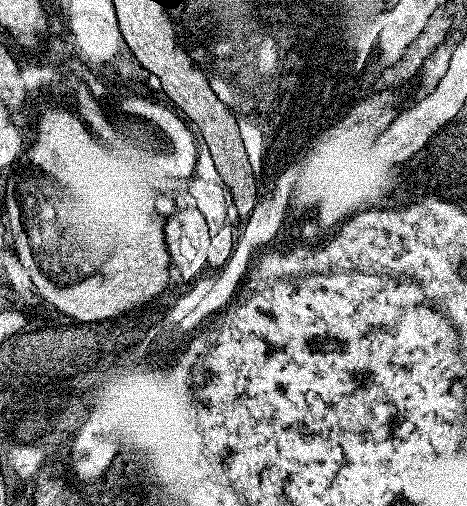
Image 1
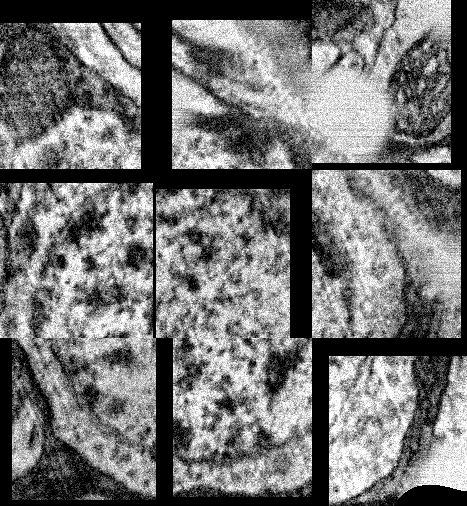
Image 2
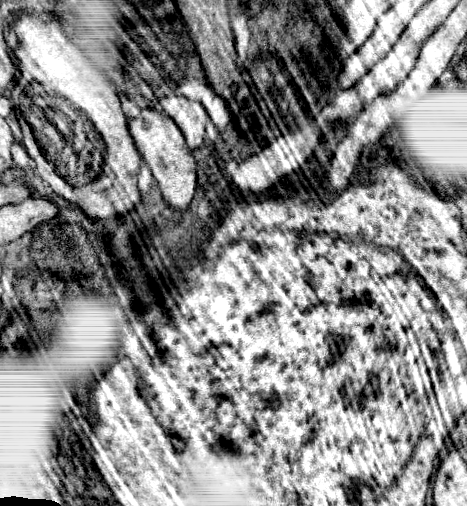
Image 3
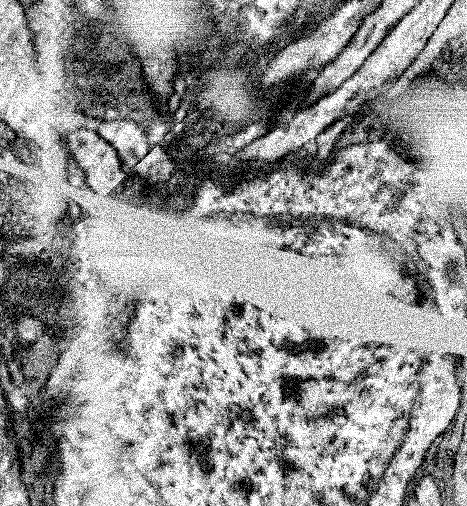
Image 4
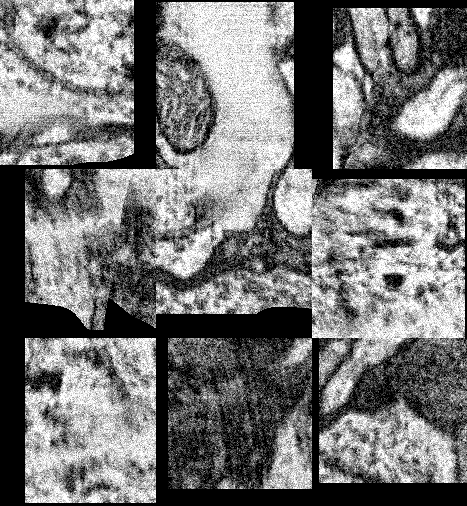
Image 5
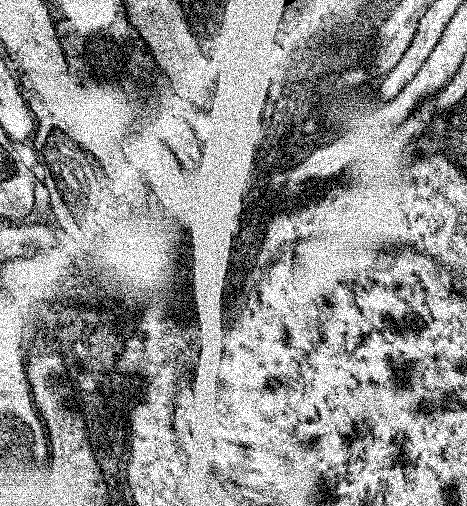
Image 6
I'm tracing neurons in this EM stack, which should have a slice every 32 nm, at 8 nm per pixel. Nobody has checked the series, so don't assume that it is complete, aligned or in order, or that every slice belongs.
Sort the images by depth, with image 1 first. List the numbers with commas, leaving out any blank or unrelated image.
1, 5, 3, 6, 4, 2

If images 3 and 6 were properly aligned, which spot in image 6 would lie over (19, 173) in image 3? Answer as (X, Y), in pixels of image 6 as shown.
(40, 220)

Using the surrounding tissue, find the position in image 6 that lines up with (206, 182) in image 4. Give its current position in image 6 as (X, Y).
(269, 208)

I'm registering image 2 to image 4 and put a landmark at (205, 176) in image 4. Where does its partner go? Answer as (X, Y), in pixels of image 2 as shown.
(281, 144)

